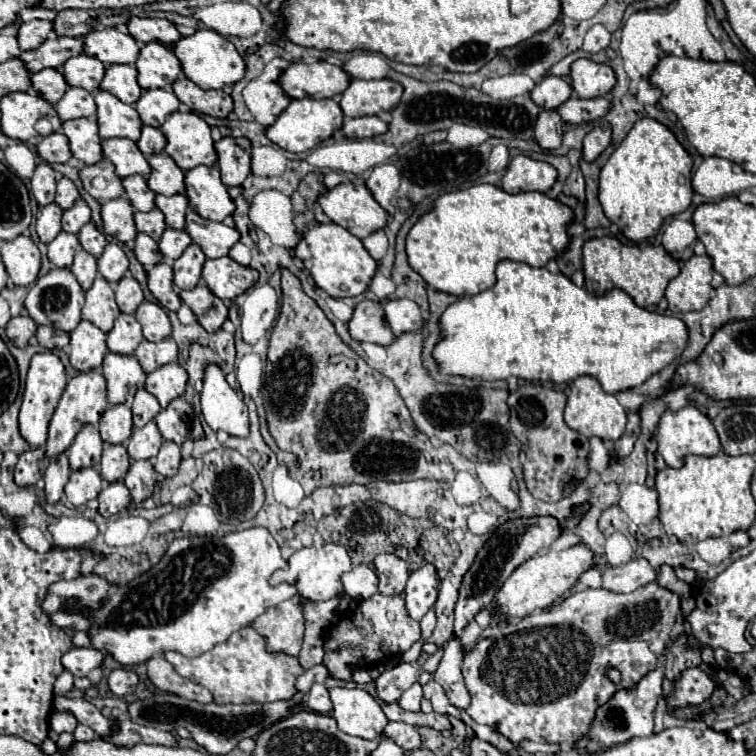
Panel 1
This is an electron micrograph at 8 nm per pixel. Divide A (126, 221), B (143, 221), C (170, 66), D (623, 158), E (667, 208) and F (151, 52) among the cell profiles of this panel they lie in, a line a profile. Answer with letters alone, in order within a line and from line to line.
A
B
C F
D E

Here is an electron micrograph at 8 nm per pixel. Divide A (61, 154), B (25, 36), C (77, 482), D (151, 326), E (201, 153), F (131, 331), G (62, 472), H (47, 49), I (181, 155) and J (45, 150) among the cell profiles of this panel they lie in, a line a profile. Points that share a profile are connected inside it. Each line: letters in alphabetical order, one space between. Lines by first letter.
A J
B
C
D
E I
F
G
H

